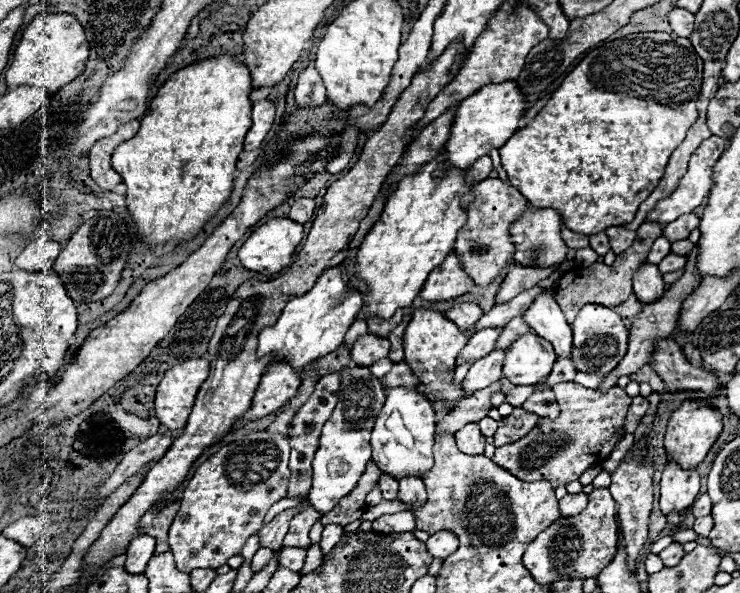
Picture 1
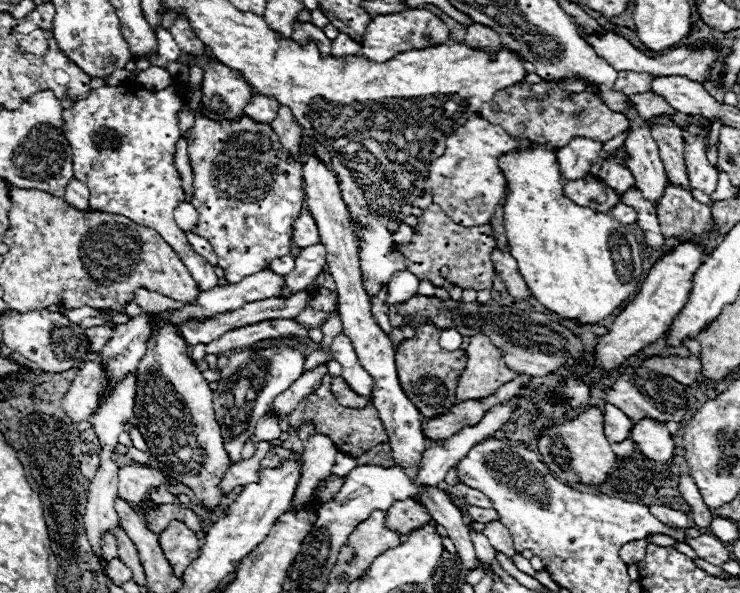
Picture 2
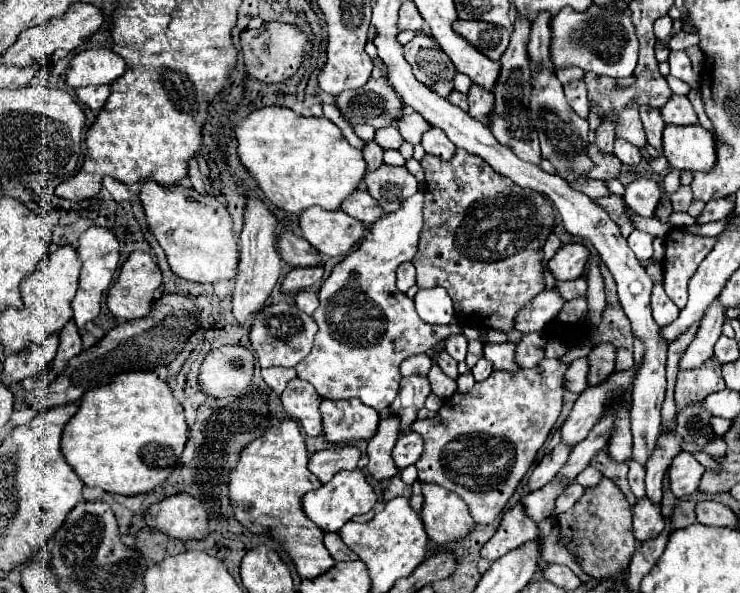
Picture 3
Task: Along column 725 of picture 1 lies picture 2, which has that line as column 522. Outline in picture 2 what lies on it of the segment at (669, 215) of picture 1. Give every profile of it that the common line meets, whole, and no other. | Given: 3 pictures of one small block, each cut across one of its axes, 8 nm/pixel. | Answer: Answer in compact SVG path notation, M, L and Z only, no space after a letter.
M484 118L468 120L446 140L444 154L430 166L428 192L432 192L432 202L460 226L490 224L496 206L506 200L506 178L498 166L500 156L532 146L534 142L512 138L500 126L490 124Z

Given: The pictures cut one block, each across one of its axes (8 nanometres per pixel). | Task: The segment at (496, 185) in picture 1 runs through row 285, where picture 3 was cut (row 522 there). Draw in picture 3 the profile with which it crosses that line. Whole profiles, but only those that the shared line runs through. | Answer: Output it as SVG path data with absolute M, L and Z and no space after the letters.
M552 358L542 360L532 370L518 370L516 374L492 372L484 382L476 382L470 392L454 392L450 398L446 398L434 418L416 420L410 430L424 436L424 454L416 462L418 480L456 492L468 504L470 516L476 524L492 522L504 510L520 480L530 470L538 450L560 416L566 370L568 364Z

